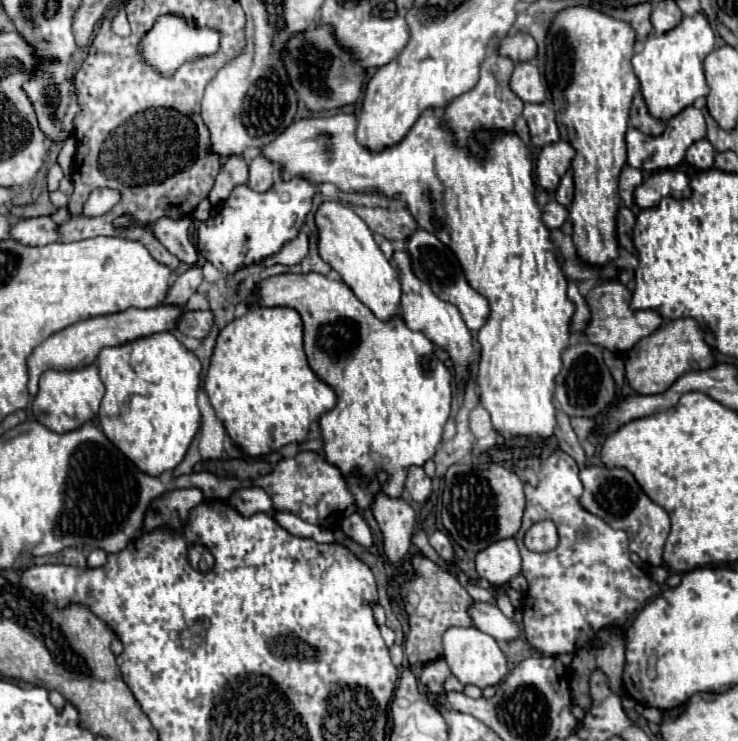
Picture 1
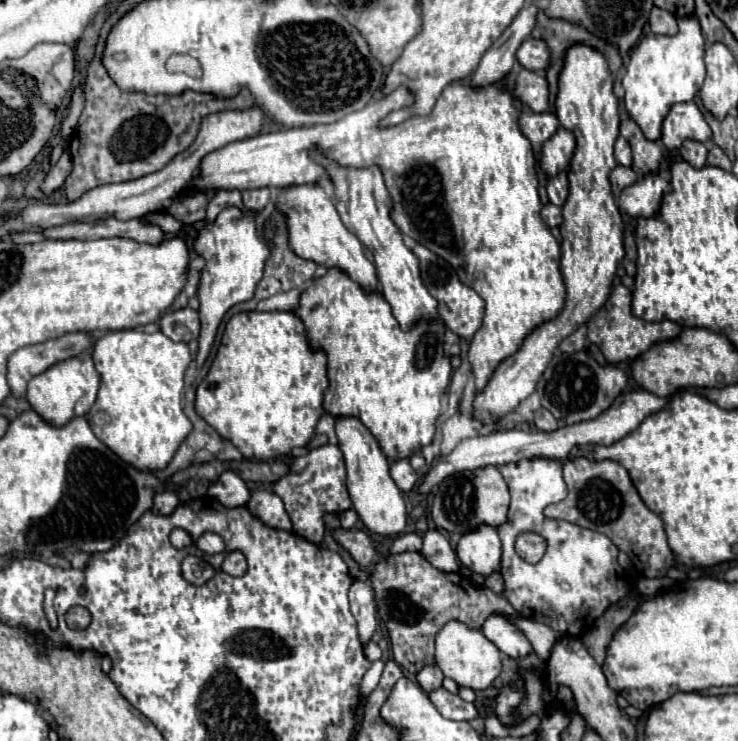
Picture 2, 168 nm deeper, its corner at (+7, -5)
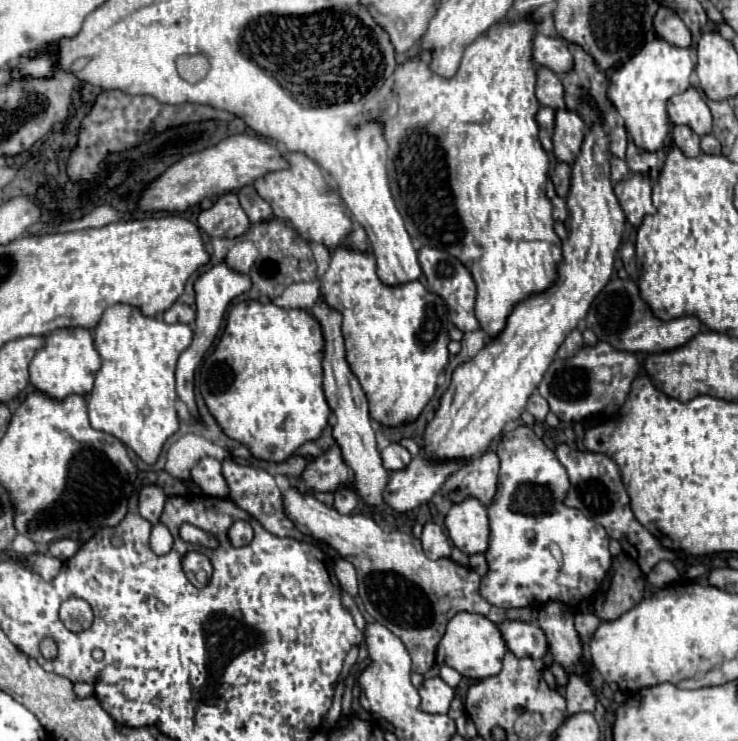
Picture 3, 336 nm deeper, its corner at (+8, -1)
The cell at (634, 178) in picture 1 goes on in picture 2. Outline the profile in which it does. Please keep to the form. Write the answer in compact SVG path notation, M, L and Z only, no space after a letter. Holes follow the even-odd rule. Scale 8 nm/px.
M625 166L613 168L613 172L609 174L609 182L611 182L611 188L613 188L613 196L617 198L621 194L621 190L627 188L627 186L631 186L635 180L637 180L637 174L635 174L633 168L625 168Z

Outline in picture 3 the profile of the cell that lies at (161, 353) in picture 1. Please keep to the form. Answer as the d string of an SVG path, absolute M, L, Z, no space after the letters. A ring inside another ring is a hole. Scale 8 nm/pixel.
M116 304L106 308L102 320L94 328L96 350L102 356L102 368L96 372L94 388L88 396L88 416L96 430L108 432L132 448L146 464L154 464L164 442L178 430L176 416L176 390L174 390L174 368L182 350L192 342L192 328L188 324L166 324L152 316L144 316L140 308L128 304Z

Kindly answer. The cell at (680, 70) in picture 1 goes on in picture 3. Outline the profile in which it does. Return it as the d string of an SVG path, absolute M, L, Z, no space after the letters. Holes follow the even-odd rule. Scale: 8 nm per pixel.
M656 38L610 76L608 100L624 118L626 132L640 150L658 152L664 146L664 140L670 130L666 102L670 100L670 96L680 94L690 86L692 70L694 58L688 48L676 48L662 38Z

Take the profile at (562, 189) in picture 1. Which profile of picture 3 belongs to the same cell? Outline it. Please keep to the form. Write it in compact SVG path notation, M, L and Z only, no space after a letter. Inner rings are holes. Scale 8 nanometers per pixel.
M564 162L556 164L554 174L552 174L552 182L554 182L554 186L556 186L556 194L558 194L560 198L566 198L566 194L568 194L568 190L570 190L570 166L564 164Z

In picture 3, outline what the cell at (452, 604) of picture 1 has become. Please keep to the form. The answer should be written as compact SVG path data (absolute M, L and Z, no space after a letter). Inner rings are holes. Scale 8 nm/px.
M294 486L282 492L282 506L288 520L302 534L326 542L354 564L358 574L358 598L364 610L404 642L412 658L412 672L426 674L436 664L436 646L444 636L448 620L458 612L470 610L484 614L496 624L510 620L534 622L536 612L532 608L504 610L482 600L478 592L480 576L472 568L460 566L452 558L426 558L420 540L412 534L398 530L384 532L370 516L338 514L334 508ZM366 528L372 528L372 532L366 532Z

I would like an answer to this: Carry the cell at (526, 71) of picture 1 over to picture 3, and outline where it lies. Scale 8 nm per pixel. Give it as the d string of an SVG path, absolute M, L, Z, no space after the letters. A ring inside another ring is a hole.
M538 68L538 82L536 82L536 98L542 106L550 106L554 110L564 108L564 88L550 68Z

